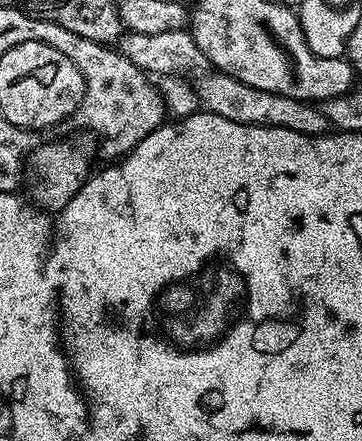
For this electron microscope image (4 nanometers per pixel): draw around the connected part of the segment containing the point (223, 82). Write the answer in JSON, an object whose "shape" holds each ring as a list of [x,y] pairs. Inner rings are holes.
{"shape":[[[208,71],[197,76],[194,86],[207,112],[222,115],[222,119],[230,119],[234,123],[286,127],[290,131],[302,131],[311,137],[319,137],[330,129],[323,108],[317,107],[313,102],[299,101],[290,95],[278,95],[274,91],[261,91],[258,87],[250,87],[250,83],[242,83],[219,71]]]}

